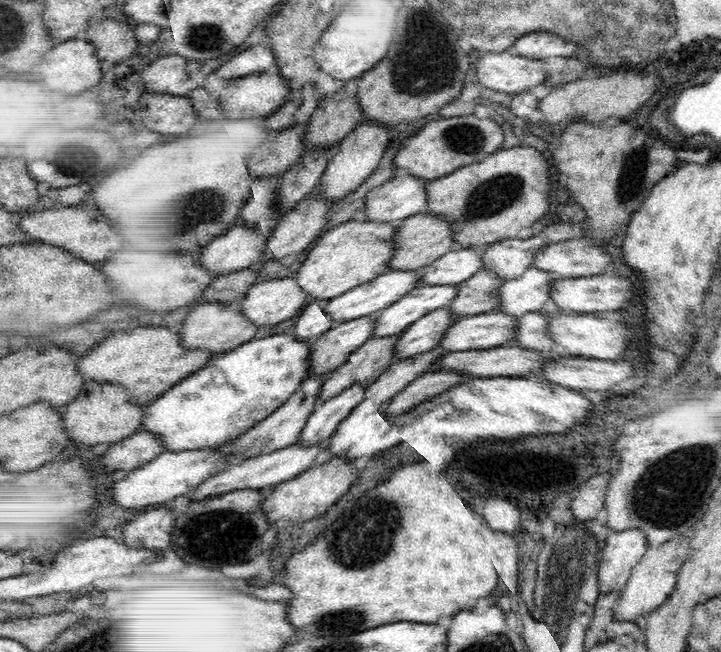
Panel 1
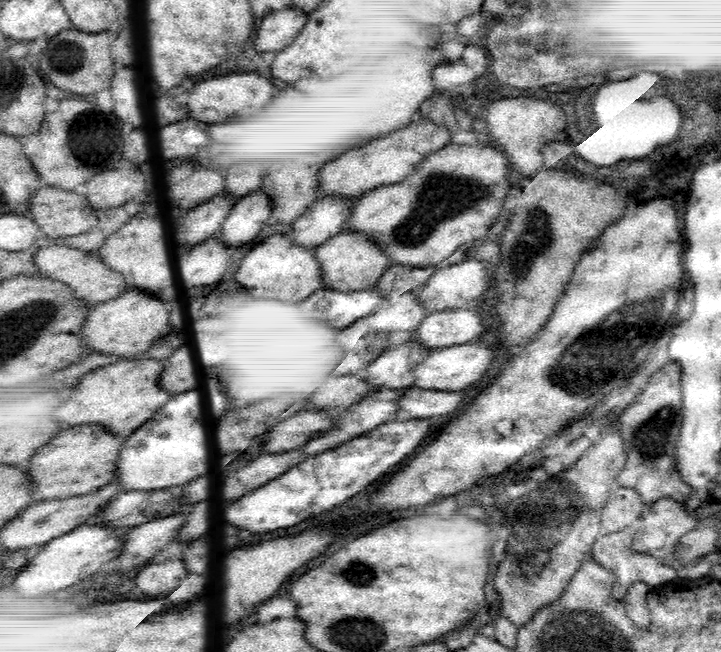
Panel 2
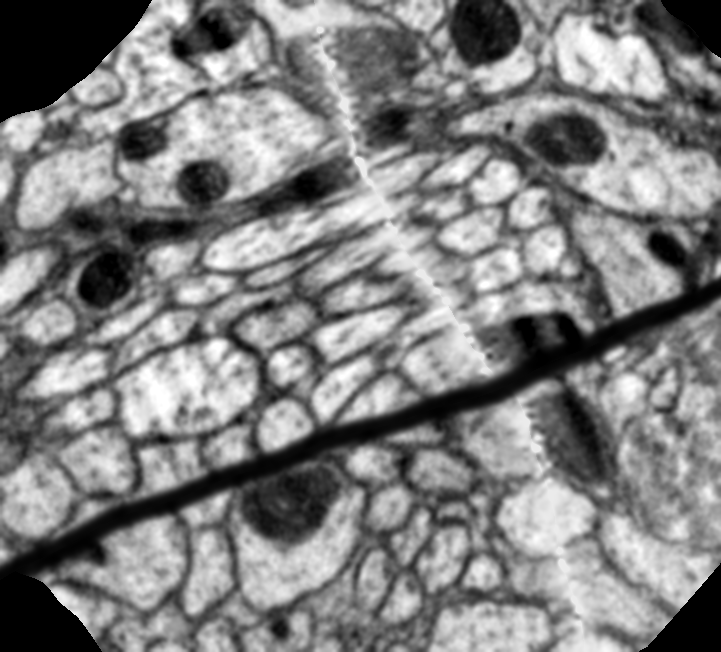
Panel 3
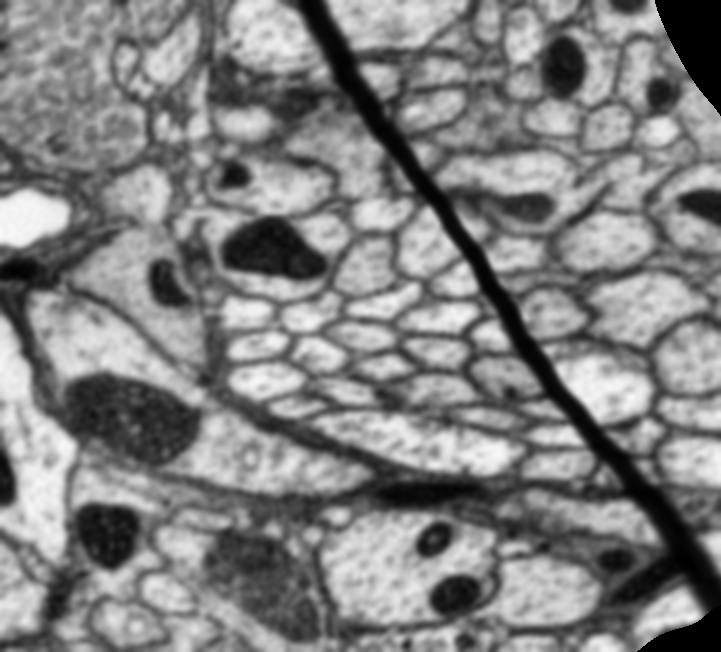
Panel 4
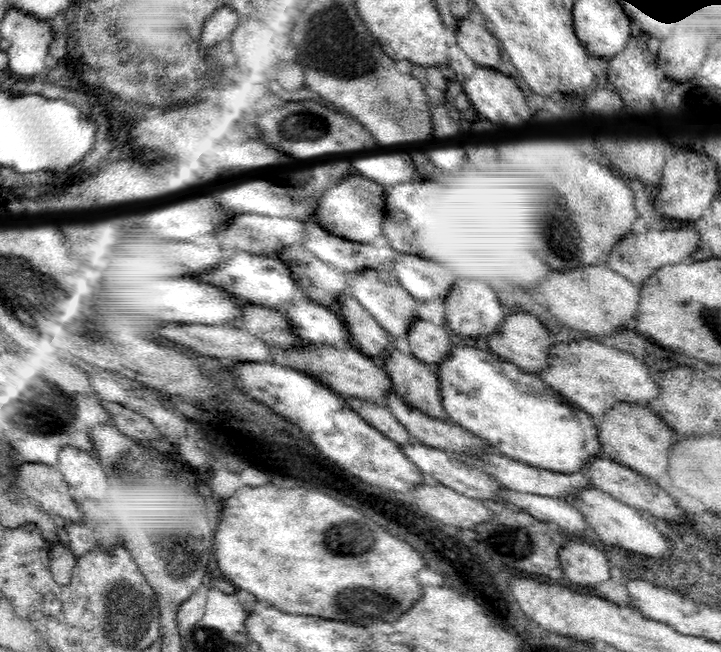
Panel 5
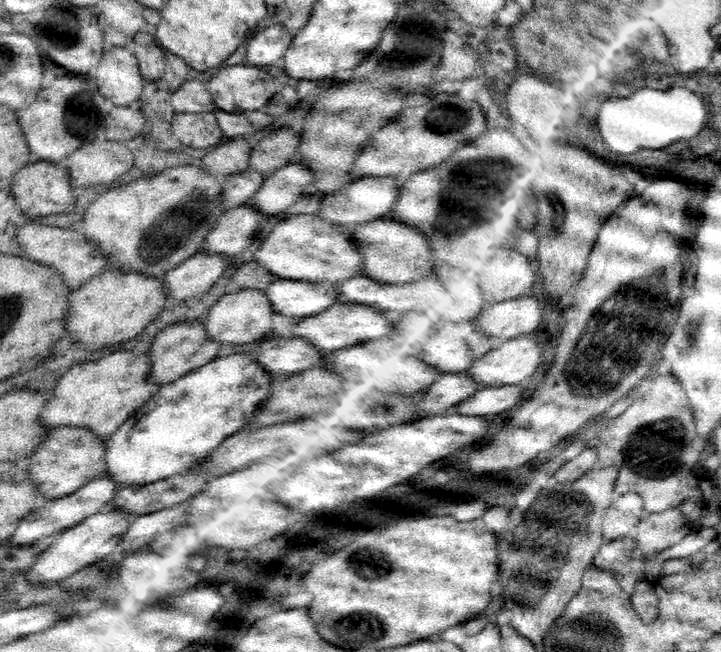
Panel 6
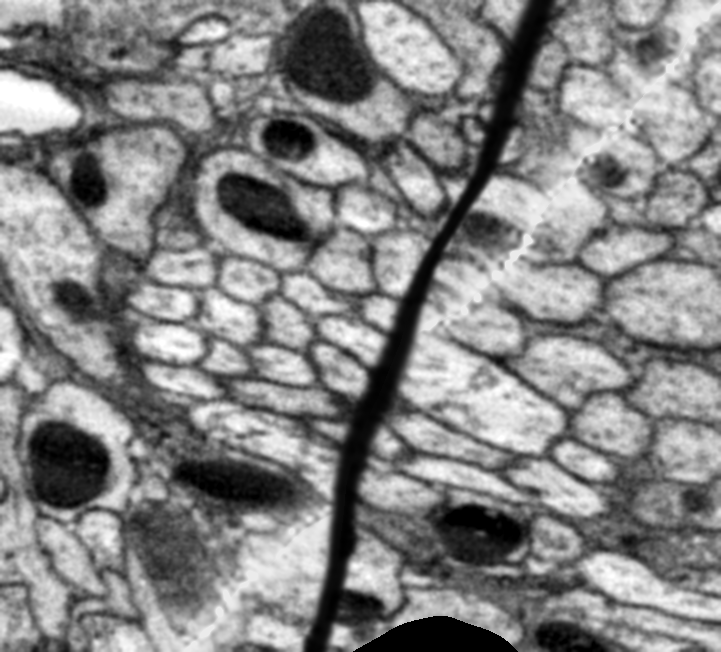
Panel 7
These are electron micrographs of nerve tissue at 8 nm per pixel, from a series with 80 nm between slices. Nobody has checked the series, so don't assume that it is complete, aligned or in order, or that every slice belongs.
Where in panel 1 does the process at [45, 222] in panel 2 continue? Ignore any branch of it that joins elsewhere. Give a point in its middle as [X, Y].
[4, 180]

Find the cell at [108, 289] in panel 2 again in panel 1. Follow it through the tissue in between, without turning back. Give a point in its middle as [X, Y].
[82, 232]

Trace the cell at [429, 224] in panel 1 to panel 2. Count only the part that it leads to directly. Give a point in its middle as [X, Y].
[349, 263]

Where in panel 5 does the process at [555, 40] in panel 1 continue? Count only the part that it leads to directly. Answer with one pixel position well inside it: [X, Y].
[220, 25]

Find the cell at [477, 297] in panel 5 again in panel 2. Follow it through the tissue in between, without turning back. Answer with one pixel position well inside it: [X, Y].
[206, 342]

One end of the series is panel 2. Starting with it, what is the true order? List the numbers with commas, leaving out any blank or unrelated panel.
2, 4, 6, 5, 3, 7, 1

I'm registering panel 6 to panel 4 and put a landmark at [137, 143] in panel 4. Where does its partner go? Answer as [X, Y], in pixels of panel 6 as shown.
[526, 62]

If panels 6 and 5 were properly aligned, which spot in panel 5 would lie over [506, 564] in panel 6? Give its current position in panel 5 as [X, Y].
[206, 527]

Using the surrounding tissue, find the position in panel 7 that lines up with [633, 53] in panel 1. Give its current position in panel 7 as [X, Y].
[109, 48]

